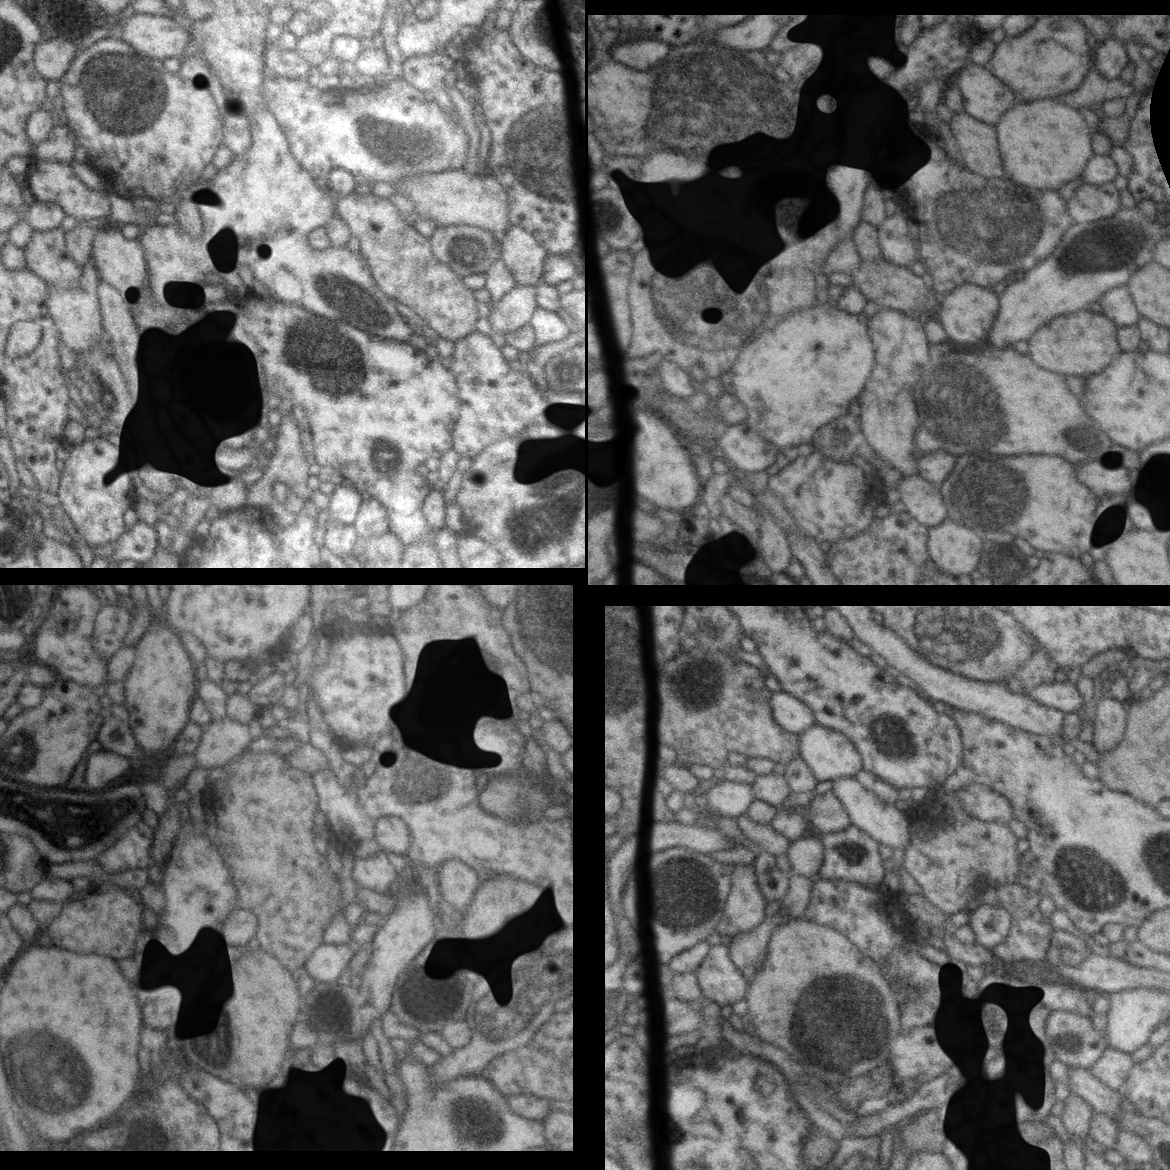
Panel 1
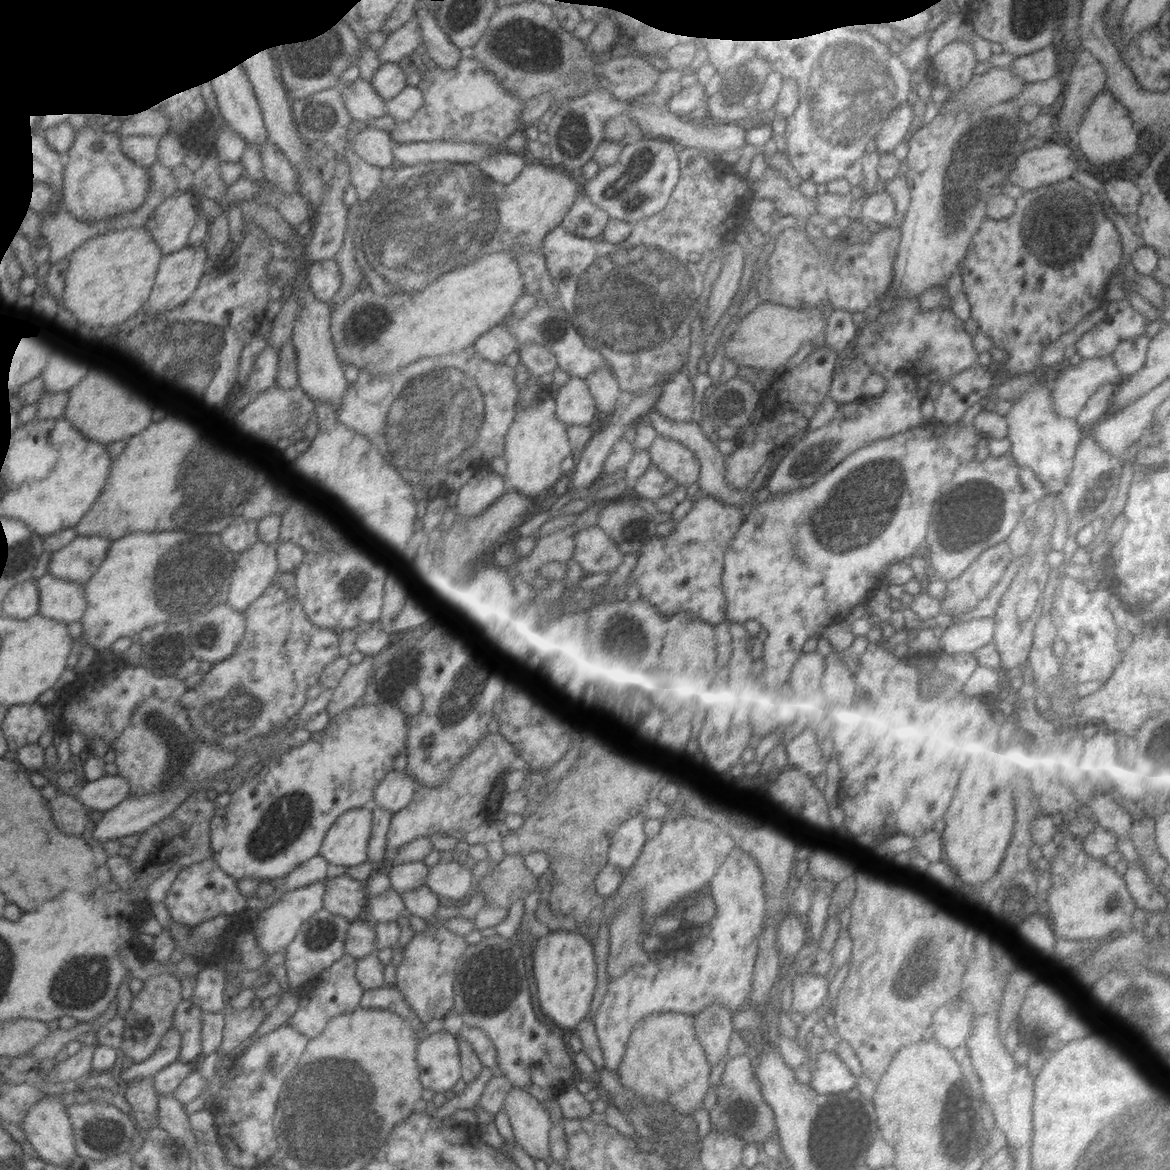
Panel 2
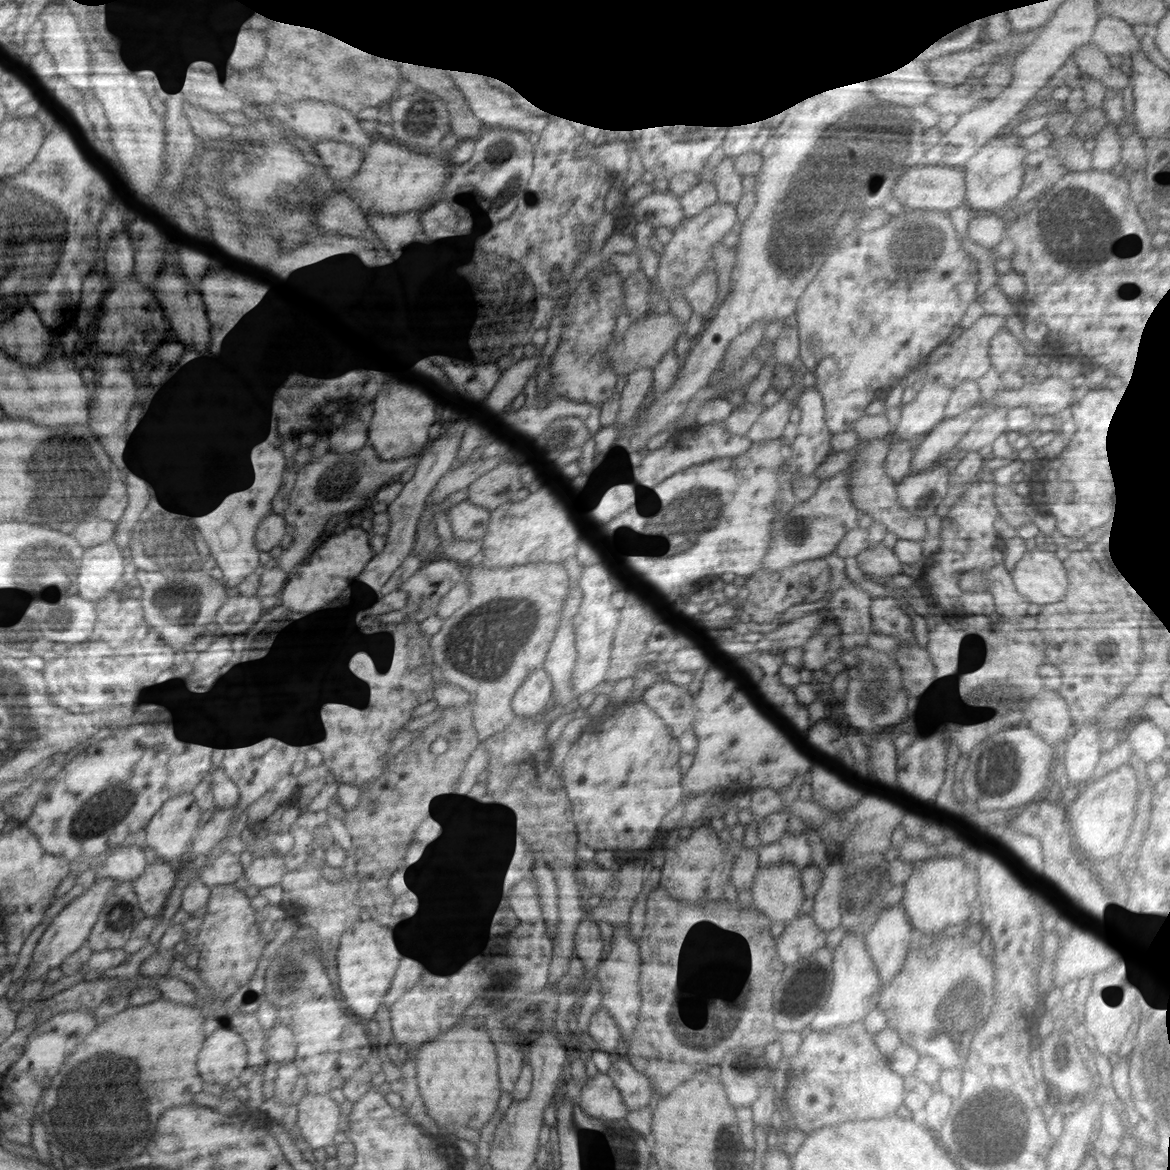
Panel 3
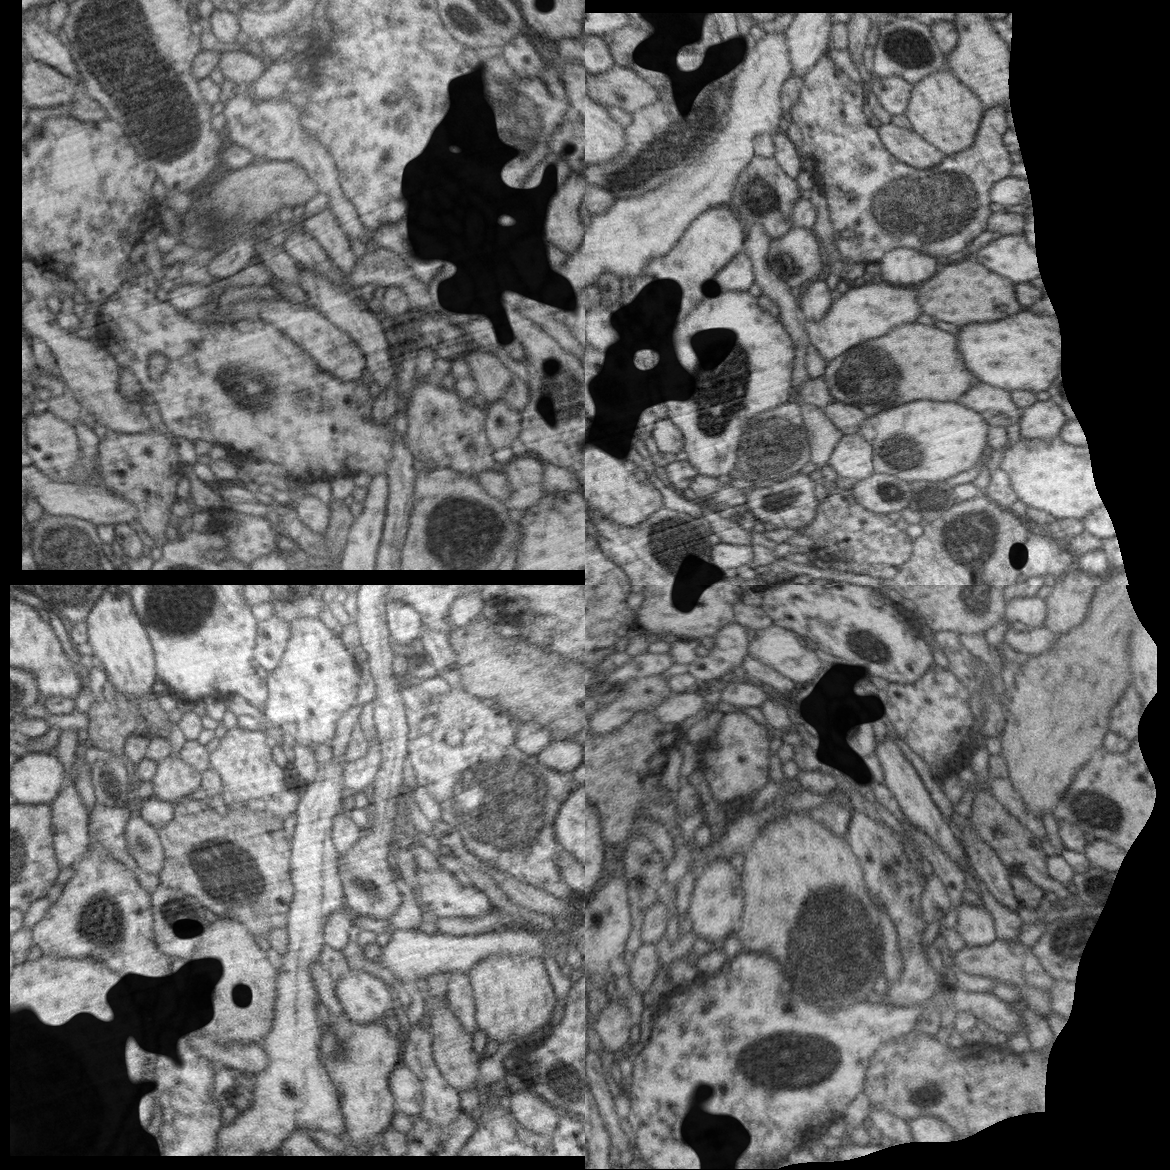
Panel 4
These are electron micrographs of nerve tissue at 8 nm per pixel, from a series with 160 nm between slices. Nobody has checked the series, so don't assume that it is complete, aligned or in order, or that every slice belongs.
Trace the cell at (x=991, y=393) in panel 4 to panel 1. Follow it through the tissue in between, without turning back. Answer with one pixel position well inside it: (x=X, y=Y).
(x=1103, y=477)

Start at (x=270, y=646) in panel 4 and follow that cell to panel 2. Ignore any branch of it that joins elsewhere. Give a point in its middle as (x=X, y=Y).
(x=802, y=752)

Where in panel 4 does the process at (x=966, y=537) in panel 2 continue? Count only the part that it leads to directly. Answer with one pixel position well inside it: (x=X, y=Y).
(x=91, y=376)

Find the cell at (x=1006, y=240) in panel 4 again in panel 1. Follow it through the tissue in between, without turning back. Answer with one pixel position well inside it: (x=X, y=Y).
(x=1116, y=304)

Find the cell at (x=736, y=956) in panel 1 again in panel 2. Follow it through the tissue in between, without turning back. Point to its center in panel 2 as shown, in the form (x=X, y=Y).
(x=391, y=998)

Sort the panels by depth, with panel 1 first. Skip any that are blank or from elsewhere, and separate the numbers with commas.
1, 2, 3, 4

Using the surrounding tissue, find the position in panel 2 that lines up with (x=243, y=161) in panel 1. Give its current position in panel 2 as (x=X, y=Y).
(x=938, y=302)

